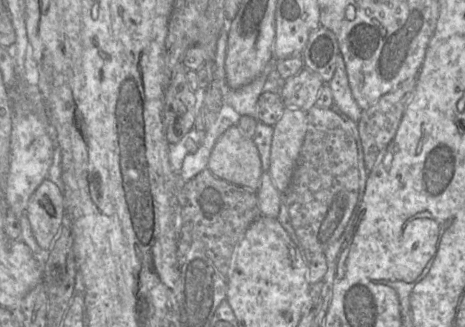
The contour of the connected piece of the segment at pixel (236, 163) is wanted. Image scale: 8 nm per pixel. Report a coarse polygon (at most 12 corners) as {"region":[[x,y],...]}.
{"region":[[237,127],[217,140],[216,177],[257,192],[258,149]]}

